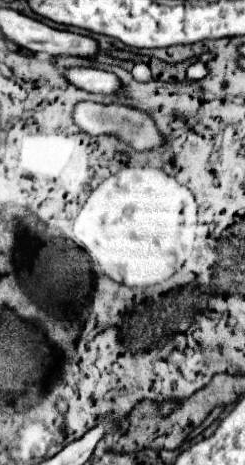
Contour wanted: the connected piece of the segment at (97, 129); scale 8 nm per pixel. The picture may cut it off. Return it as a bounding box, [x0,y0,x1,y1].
[73,101,165,151]

